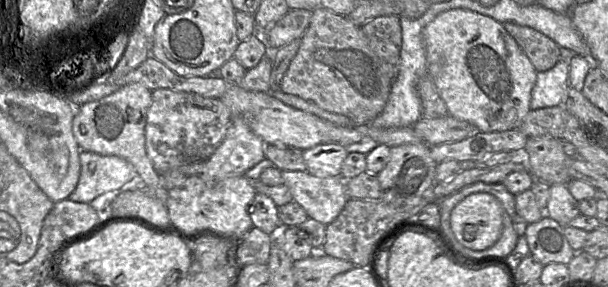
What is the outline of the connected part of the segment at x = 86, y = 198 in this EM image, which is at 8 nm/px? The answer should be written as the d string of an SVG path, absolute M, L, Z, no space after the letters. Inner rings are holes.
M81 150L79 160L79 182L67 198L70 201L90 204L105 193L135 186L138 181L133 165L121 157Z

